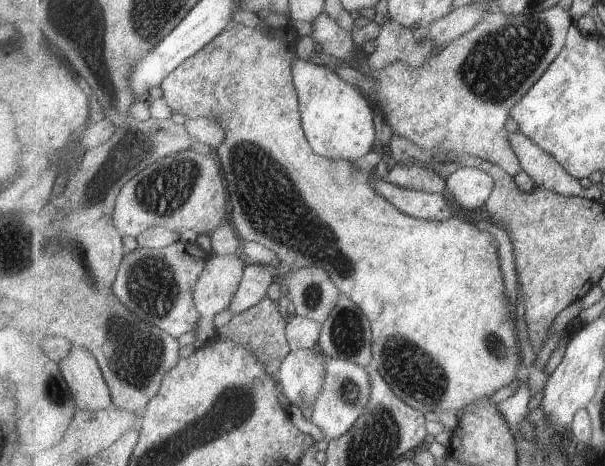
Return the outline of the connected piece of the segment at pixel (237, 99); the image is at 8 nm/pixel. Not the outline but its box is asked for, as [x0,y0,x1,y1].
[160,24,523,412]

